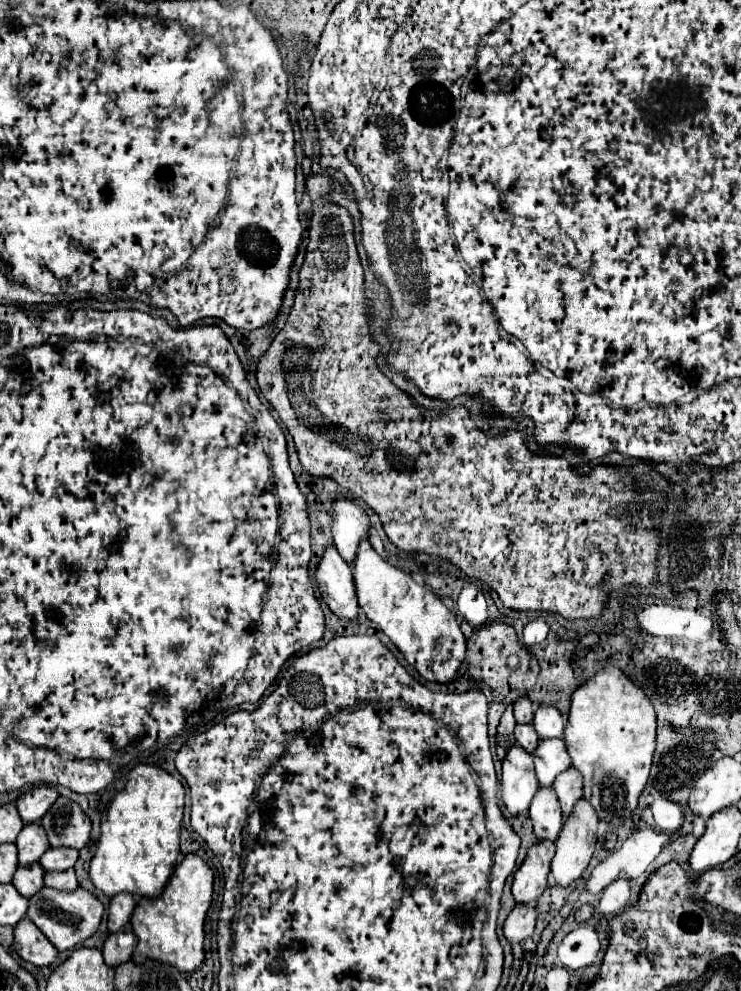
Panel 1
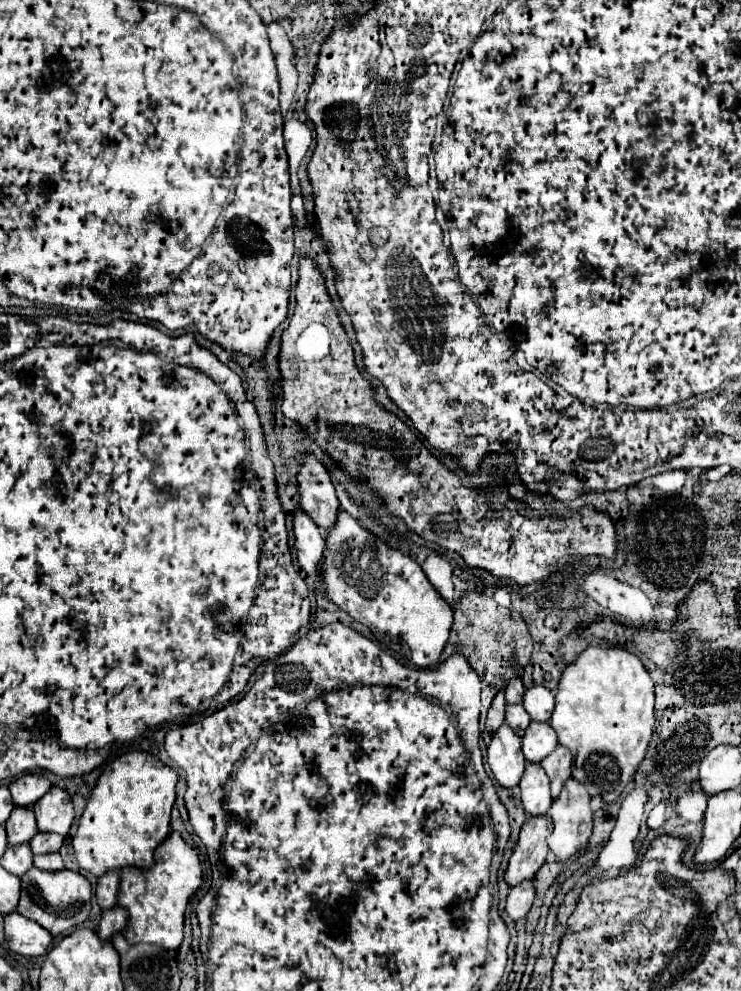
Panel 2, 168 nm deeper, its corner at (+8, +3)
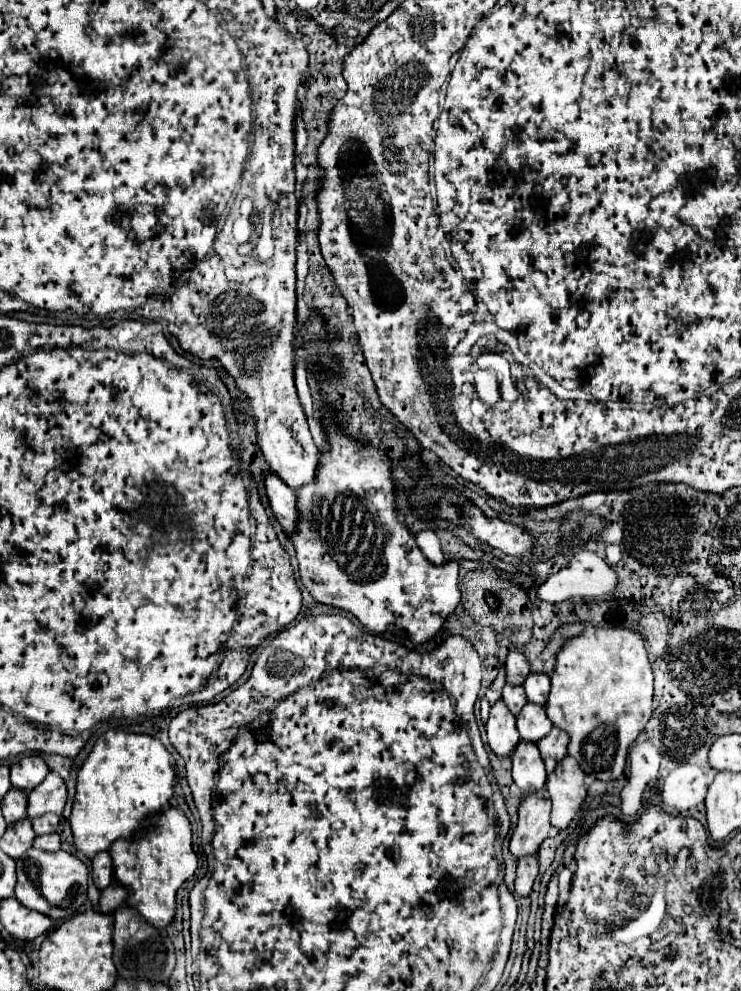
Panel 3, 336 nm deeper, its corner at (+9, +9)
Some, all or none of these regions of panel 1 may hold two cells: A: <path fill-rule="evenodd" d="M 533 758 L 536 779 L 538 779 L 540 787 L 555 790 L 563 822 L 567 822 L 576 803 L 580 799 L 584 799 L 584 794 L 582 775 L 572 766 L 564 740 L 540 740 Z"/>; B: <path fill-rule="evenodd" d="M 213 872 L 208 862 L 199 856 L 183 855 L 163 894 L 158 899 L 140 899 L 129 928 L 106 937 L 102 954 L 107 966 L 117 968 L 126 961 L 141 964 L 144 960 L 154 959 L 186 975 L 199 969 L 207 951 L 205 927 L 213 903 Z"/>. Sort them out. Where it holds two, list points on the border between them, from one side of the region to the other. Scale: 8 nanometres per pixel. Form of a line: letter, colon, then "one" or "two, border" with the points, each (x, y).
A: two, border (571, 766), (554, 779), (552, 787)
B: two, border (128, 928), (137, 940), (130, 960)

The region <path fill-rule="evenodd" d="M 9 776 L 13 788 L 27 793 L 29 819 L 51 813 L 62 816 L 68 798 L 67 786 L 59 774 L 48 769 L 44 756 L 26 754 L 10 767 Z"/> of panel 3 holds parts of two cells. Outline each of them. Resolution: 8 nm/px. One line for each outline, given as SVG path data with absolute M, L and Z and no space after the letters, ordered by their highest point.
M28 753L20 762L10 767L10 783L13 788L29 793L41 784L49 773L44 756Z
M50 771L44 781L34 790L27 793L28 806L27 813L29 819L39 818L44 814L57 814L62 816L62 810L66 806L68 790L62 777Z

